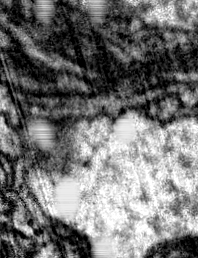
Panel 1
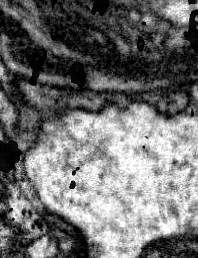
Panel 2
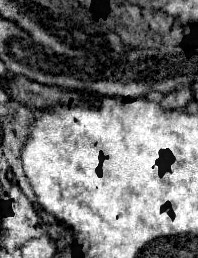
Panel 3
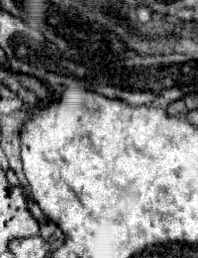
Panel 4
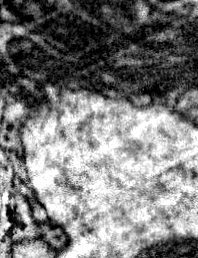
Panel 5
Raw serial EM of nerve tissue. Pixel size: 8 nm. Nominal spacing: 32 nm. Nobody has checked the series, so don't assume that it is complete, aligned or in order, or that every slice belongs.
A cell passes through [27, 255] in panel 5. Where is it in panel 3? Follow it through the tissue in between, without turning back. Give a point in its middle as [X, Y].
[39, 251]

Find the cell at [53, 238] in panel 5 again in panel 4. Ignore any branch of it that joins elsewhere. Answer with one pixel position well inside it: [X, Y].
[50, 233]

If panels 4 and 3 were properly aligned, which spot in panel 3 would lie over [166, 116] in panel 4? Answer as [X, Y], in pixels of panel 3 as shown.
[162, 107]

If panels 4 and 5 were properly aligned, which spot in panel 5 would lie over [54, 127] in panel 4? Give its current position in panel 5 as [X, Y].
[57, 132]

